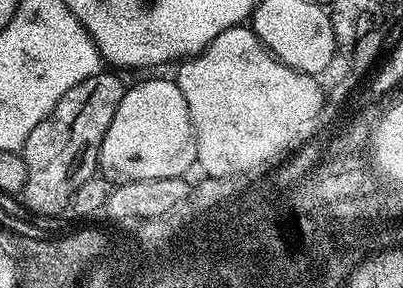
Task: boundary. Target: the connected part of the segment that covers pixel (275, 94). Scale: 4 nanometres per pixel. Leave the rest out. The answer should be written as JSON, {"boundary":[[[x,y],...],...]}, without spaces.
{"boundary":[[[247,25],[231,26],[226,32],[222,32],[218,37],[210,43],[205,50],[201,50],[199,54],[181,61],[179,63],[180,71],[174,75],[176,87],[182,92],[182,96],[188,105],[190,112],[190,120],[192,121],[192,130],[196,134],[196,160],[199,169],[204,169],[204,174],[209,179],[224,179],[229,176],[230,172],[251,171],[260,169],[266,162],[272,162],[273,158],[279,158],[284,150],[288,150],[290,144],[294,142],[300,126],[310,118],[310,110],[320,110],[316,104],[312,104],[310,100],[310,90],[314,84],[306,84],[306,80],[302,80],[303,71],[296,70],[293,66],[288,66],[287,63],[281,62],[263,42],[259,36]]]}

